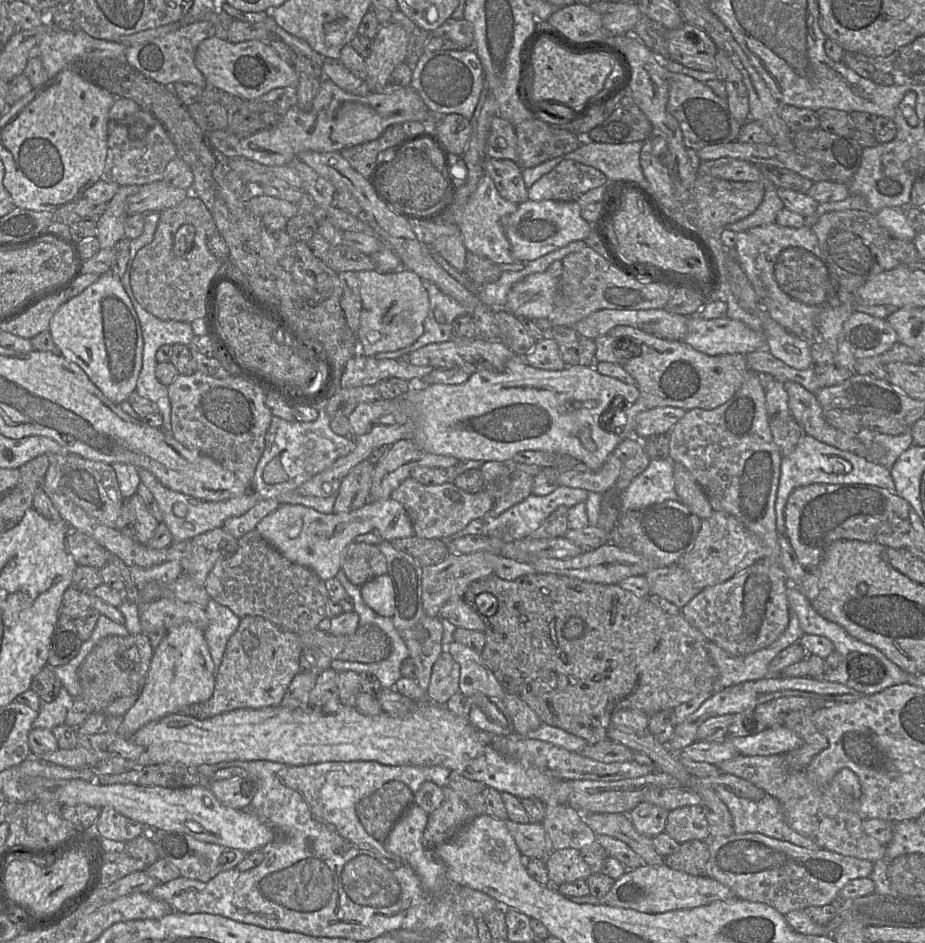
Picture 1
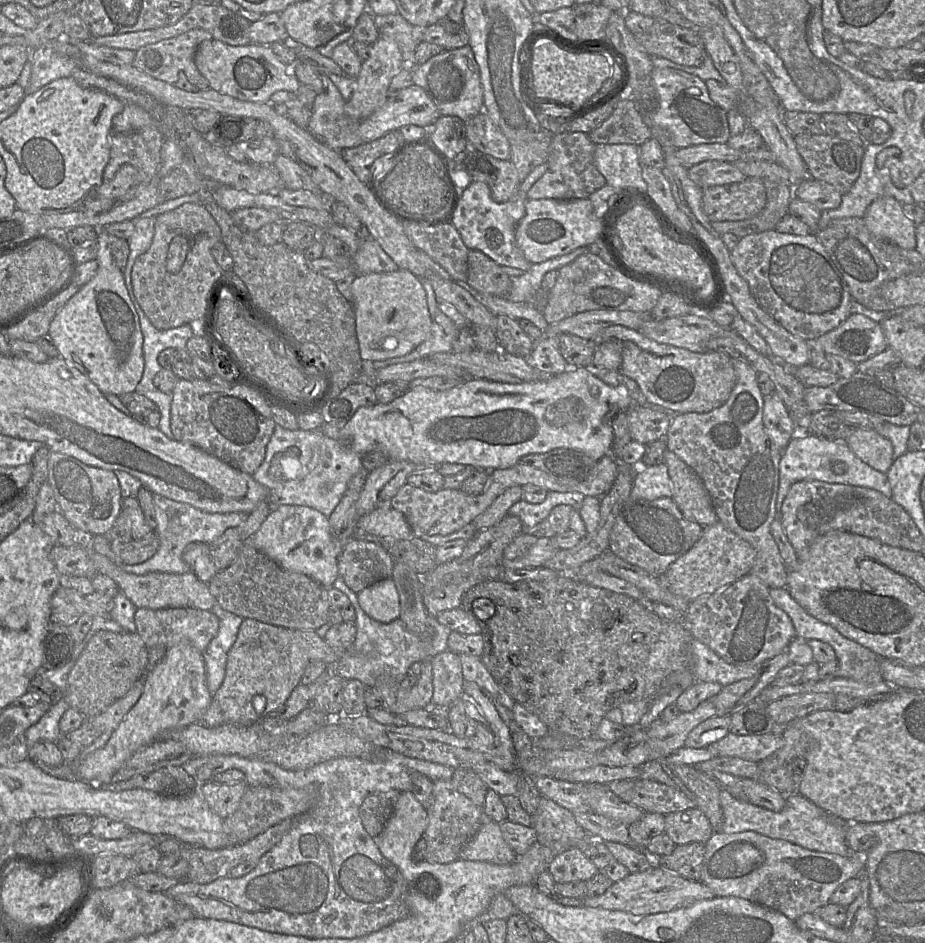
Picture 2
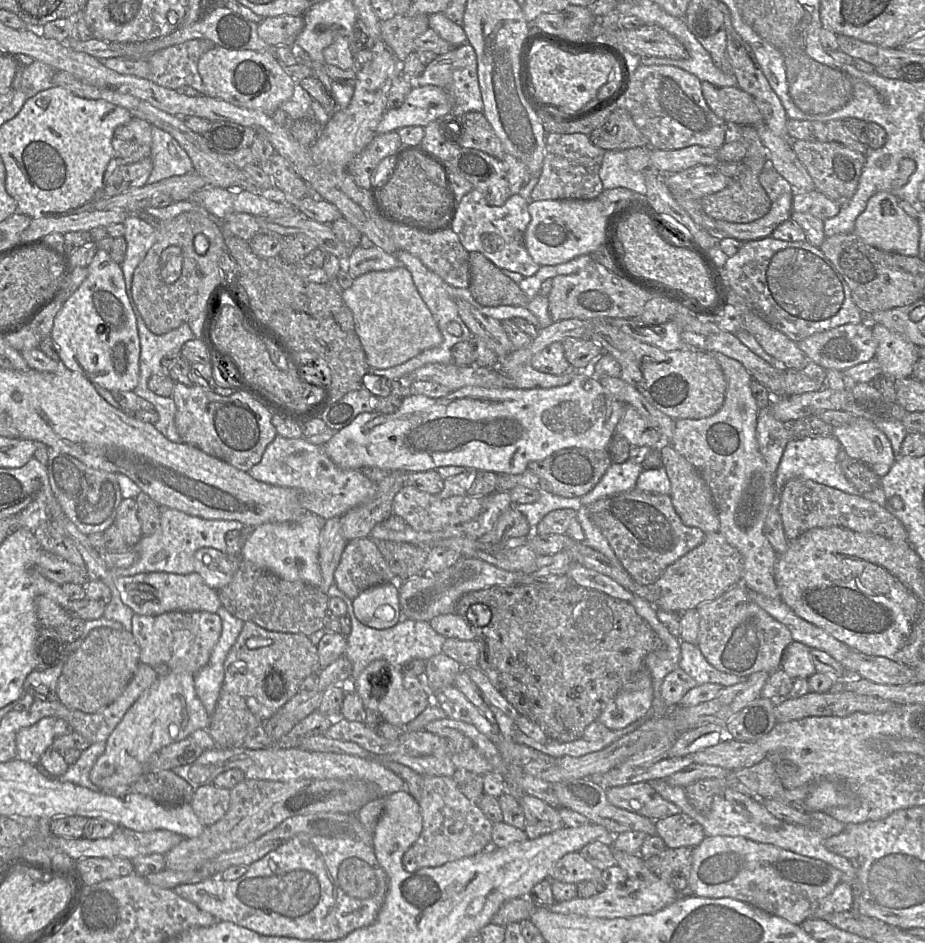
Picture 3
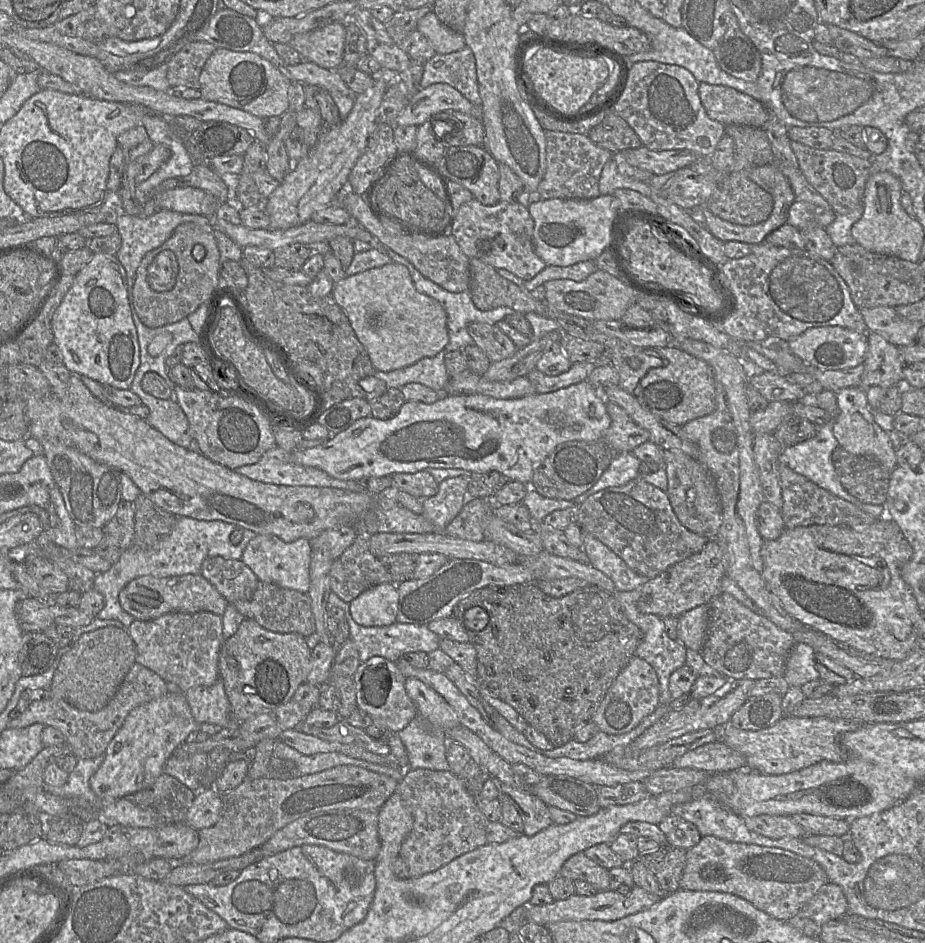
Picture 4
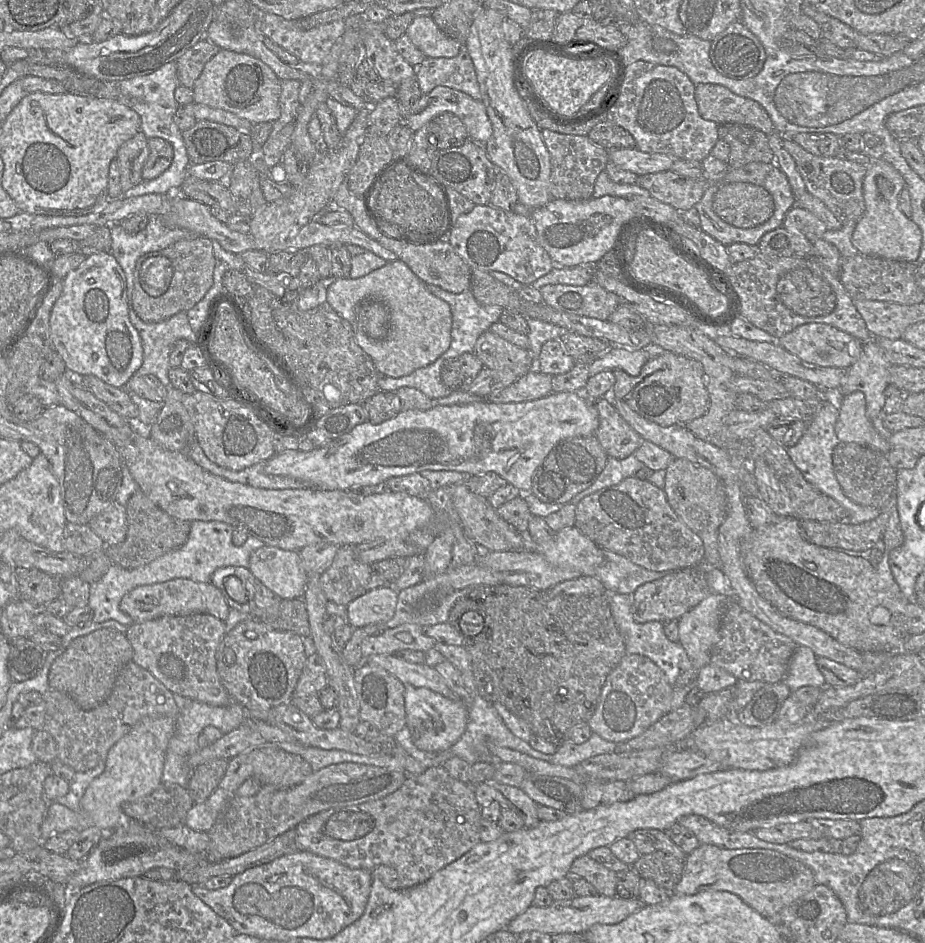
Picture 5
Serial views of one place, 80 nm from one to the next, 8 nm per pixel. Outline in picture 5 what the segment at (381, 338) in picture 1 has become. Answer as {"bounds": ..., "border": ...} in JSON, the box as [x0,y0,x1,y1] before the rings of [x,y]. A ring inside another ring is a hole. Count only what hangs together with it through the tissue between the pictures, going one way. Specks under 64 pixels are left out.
{"bounds":[327,259,452,378],"border":[[[400,259],[387,262],[383,267],[360,278],[339,278],[328,281],[327,303],[353,327],[356,343],[372,359],[380,375],[399,378],[433,363],[444,354],[451,343],[452,315],[447,302],[430,293],[426,283]],[[366,300],[379,300],[385,304],[389,313],[389,332],[380,340],[369,338],[356,326],[356,308]]]}

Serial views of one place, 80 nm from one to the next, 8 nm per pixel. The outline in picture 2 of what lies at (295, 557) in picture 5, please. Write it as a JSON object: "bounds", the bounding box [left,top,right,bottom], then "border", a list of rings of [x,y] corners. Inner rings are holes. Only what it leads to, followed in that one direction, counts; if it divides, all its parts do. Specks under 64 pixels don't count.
{"bounds":[249,504,345,588],"border":[[[286,504],[274,506],[249,540],[283,569],[305,574],[326,588],[332,586],[339,576],[338,558],[345,543],[332,534],[328,517],[313,508]]]}

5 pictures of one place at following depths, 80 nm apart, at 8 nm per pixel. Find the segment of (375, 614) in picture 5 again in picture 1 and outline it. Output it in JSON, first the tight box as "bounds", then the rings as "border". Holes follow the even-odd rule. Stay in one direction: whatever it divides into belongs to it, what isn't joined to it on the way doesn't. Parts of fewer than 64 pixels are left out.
{"bounds":[361,574,395,618],"border":[[[387,574],[375,577],[361,586],[363,601],[378,615],[391,618],[395,610],[394,589]]]}

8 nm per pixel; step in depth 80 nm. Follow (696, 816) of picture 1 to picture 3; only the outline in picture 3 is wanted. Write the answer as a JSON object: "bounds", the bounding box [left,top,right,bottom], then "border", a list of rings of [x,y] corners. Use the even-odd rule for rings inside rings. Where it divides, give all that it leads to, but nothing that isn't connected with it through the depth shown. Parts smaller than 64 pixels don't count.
{"bounds":[655,812,705,848],"border":[[[682,812],[656,820],[655,827],[668,848],[696,847],[705,838],[703,827]]]}

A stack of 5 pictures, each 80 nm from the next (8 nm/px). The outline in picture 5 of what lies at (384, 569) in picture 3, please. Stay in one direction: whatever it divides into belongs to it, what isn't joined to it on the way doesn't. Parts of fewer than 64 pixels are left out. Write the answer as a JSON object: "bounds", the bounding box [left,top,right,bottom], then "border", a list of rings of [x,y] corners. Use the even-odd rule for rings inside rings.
{"bounds":[320,546,387,606],"border":[[[341,546],[331,565],[320,576],[328,601],[347,606],[362,594],[387,584],[371,564],[357,557],[355,546]]]}

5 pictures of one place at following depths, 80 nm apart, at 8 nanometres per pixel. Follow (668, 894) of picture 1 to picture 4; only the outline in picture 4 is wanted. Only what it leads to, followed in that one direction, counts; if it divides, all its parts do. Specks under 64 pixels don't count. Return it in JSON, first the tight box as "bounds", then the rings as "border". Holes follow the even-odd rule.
{"bounds":[527,885,661,925],"border":[[[637,885],[630,888],[626,894],[622,894],[613,889],[598,891],[592,896],[573,894],[564,900],[554,900],[550,904],[538,906],[530,905],[527,910],[527,921],[541,925],[548,925],[549,923],[564,920],[614,921],[647,909],[659,902],[661,898],[659,895],[649,893]]]}

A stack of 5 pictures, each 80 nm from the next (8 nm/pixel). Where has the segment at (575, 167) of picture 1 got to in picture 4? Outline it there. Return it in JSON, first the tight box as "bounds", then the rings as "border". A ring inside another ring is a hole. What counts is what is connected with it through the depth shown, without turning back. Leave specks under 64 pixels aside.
{"bounds":[537,131,613,199],"border":[[[546,131],[546,171],[537,192],[541,199],[592,199],[600,196],[599,180],[604,165],[613,153],[596,145],[588,135]]]}

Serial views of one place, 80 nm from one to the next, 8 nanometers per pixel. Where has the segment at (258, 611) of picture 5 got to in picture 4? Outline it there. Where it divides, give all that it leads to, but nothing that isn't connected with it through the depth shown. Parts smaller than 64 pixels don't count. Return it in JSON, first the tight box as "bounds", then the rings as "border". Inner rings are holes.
{"bounds":[201,556,260,604],"border":[[[221,556],[208,557],[202,563],[201,575],[207,579],[229,604],[249,600],[260,580],[242,560]]]}

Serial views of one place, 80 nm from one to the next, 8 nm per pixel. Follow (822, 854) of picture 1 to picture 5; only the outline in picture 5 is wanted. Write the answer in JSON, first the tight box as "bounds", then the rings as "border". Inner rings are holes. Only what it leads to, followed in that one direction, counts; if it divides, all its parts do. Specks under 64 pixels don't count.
{"bounds":[672,844,816,919],"border":[[[700,844],[686,856],[681,878],[672,893],[692,895],[702,891],[731,892],[768,919],[816,885],[809,867],[778,851],[760,848],[725,849],[712,844]]]}

